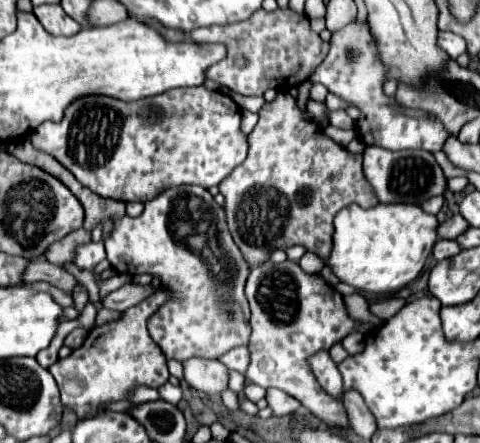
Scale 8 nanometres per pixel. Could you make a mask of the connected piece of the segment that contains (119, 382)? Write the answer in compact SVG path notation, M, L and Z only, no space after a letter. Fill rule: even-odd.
M165 290L145 298L141 304L125 310L119 320L89 330L85 338L87 342L83 342L83 346L73 350L71 356L57 360L49 372L61 390L61 404L69 406L77 418L83 420L87 416L97 416L103 412L103 406L107 402L125 400L139 386L163 386L169 378L169 370L165 364L165 354L149 336L147 322L171 298L173 294Z

